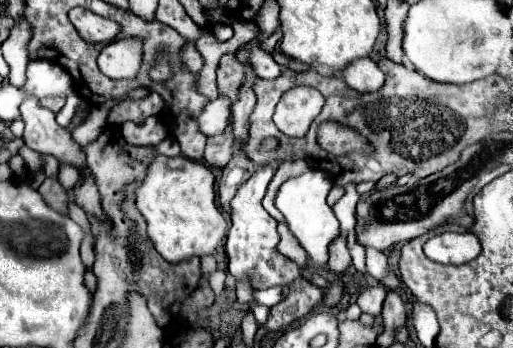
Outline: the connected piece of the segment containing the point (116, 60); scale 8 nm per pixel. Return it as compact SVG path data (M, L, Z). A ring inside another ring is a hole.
M116 39L104 47L98 57L100 71L110 79L132 79L136 77L142 61L140 39Z

